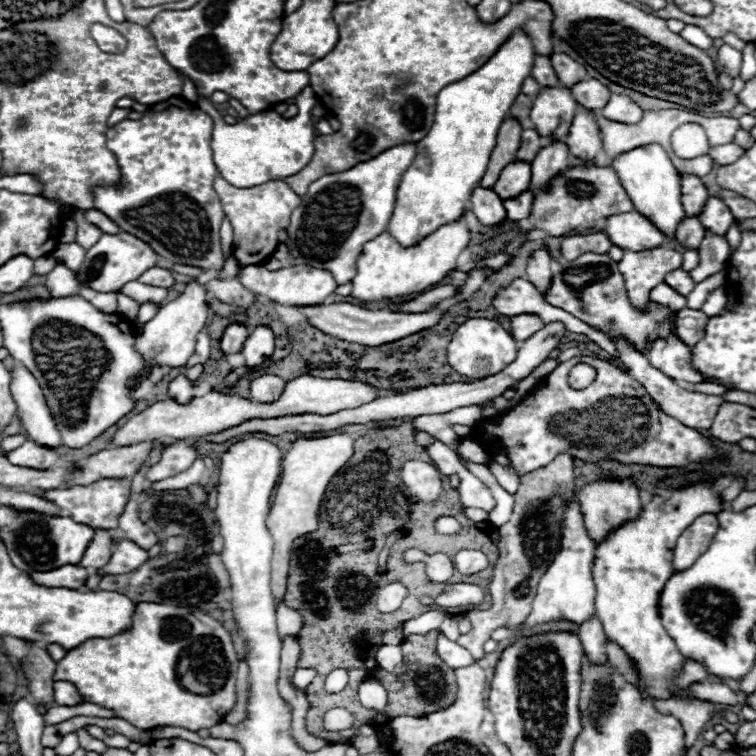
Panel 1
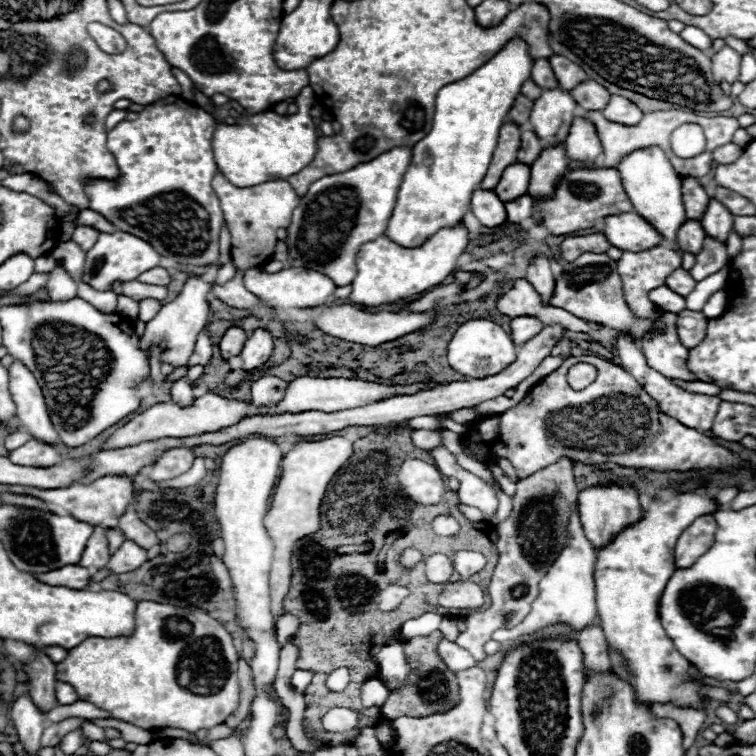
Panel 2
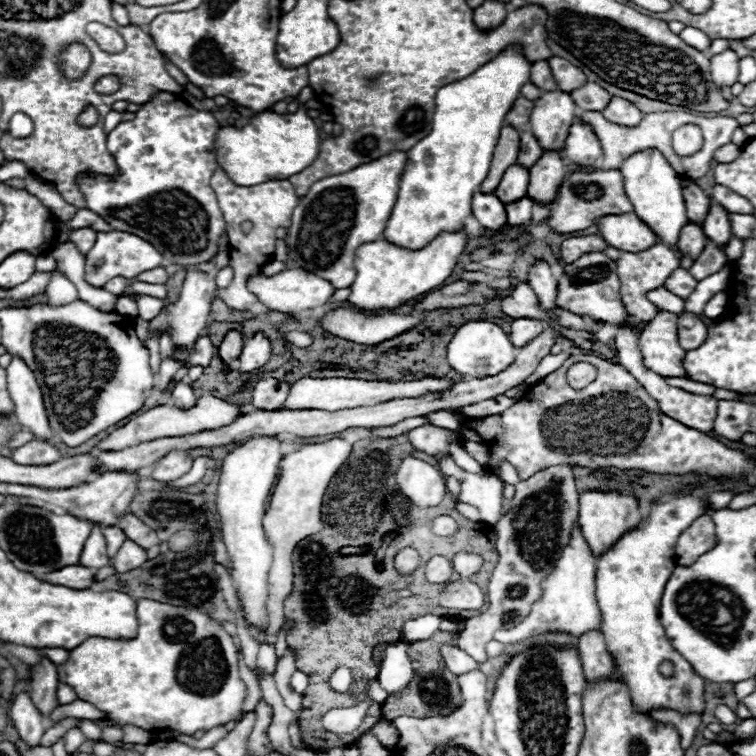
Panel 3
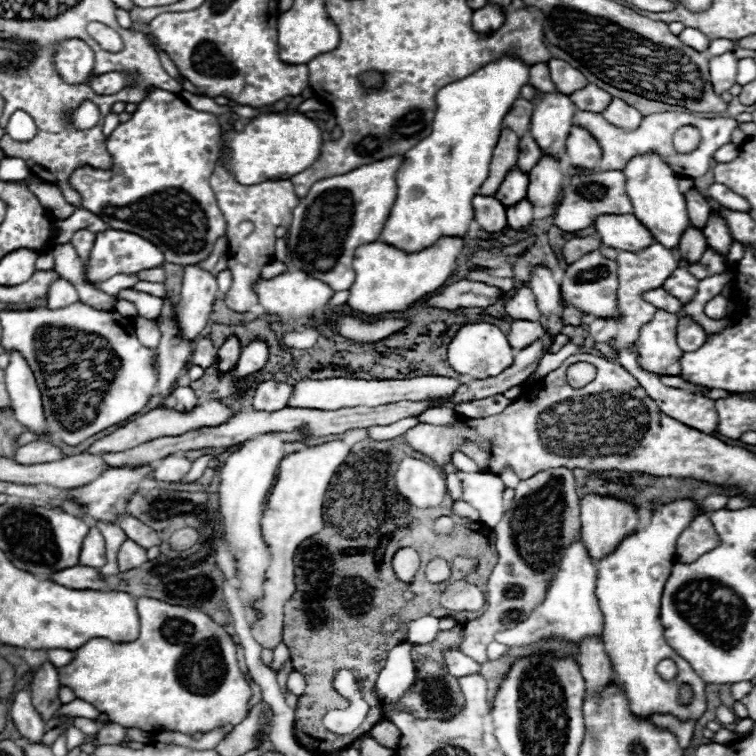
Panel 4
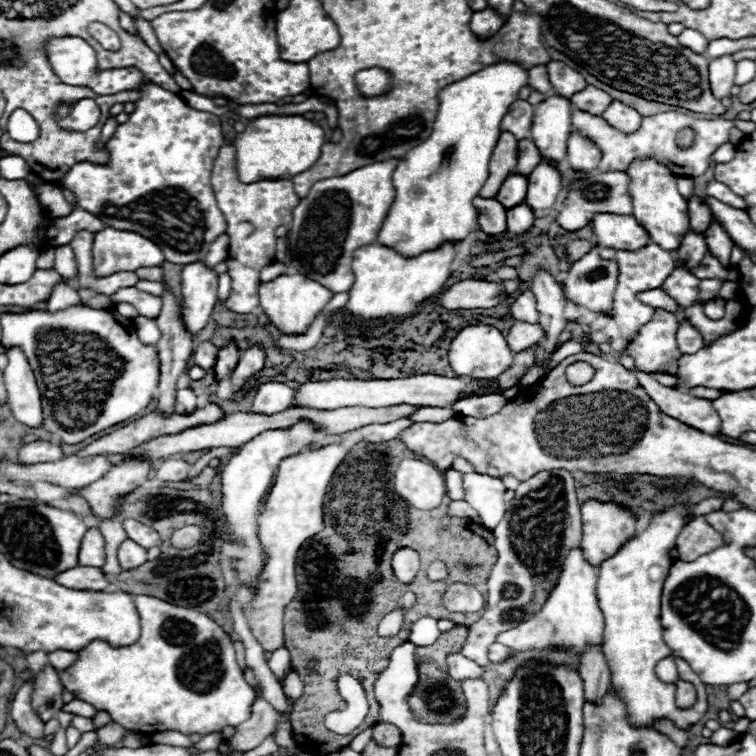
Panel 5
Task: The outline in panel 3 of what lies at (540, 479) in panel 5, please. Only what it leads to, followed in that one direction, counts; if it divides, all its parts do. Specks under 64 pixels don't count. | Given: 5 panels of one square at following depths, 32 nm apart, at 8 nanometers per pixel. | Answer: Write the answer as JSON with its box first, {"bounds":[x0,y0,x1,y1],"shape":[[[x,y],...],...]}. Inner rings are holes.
{"bounds":[458,466,578,662],"shape":[[[552,466],[518,482],[510,514],[494,526],[499,558],[488,582],[490,606],[484,614],[465,621],[465,629],[458,640],[458,646],[466,654],[474,656],[478,662],[486,662],[486,644],[492,640],[494,633],[514,628],[530,614],[534,602],[542,596],[542,580],[554,570],[558,556],[562,556],[562,548],[566,548],[572,540],[572,528],[576,522],[578,490],[574,486],[570,466]]]}

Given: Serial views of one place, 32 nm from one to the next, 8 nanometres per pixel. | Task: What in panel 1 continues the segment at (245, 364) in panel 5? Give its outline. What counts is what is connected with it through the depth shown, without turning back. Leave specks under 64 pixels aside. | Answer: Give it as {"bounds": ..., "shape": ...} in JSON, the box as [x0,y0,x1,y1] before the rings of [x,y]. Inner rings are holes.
{"bounds":[242,326,274,368],"shape":[[[266,326],[254,328],[254,332],[248,336],[248,340],[244,342],[244,348],[242,348],[248,368],[254,368],[254,366],[262,364],[264,360],[268,360],[272,352],[274,352],[274,334]]]}

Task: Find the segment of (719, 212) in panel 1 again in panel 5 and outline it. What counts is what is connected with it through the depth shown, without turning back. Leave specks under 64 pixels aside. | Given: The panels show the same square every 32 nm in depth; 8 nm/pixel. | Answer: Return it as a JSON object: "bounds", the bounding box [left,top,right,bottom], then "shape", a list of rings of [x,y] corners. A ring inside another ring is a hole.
{"bounds":[704,222,734,268],"shape":[[[712,222],[704,236],[706,236],[706,246],[708,246],[710,254],[716,256],[724,268],[730,268],[730,252],[734,246],[730,236],[718,226],[718,222]]]}

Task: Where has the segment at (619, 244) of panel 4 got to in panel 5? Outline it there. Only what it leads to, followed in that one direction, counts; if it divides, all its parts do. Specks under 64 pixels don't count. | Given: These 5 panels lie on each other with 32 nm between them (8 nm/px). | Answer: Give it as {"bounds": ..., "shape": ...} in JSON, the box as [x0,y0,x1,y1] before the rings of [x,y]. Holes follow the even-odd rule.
{"bounds":[592,214,650,250],"shape":[[[598,214],[592,218],[596,242],[614,250],[638,250],[650,244],[648,232],[636,222],[634,216]]]}

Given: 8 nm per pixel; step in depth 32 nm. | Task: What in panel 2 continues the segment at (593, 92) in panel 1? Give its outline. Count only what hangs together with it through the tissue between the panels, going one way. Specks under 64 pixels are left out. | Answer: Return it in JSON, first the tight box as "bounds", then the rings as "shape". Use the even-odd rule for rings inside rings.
{"bounds":[572,80,610,110],"shape":[[[586,80],[580,86],[576,86],[572,90],[572,96],[574,96],[576,104],[584,110],[590,110],[590,108],[604,110],[606,104],[610,102],[610,92],[594,80]]]}

